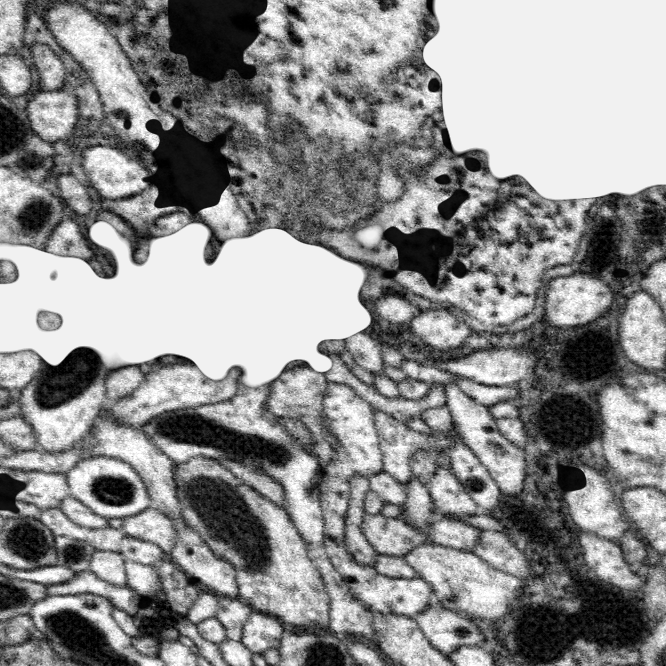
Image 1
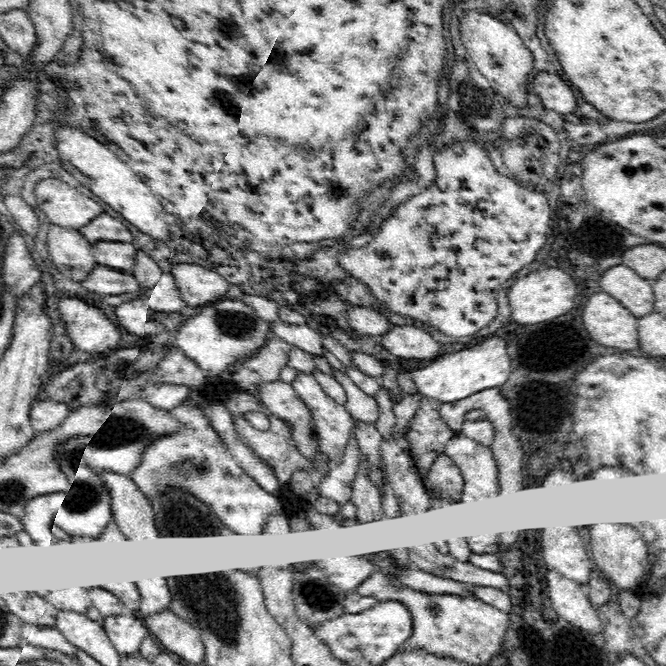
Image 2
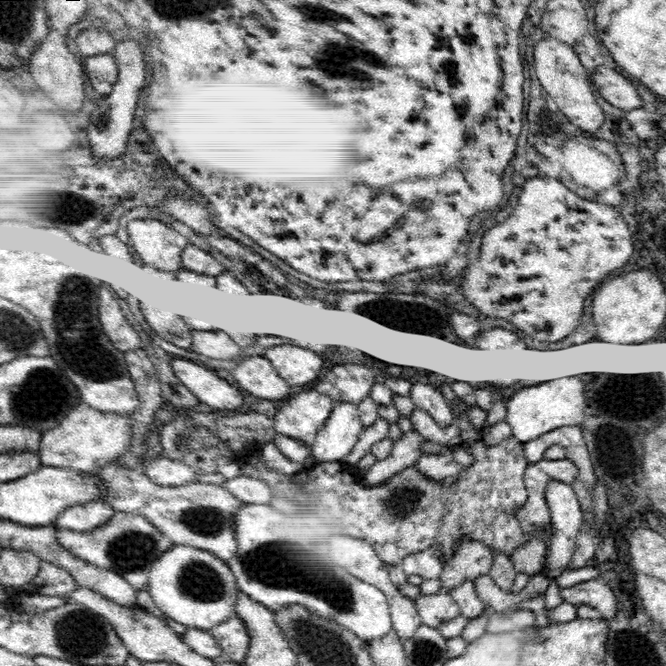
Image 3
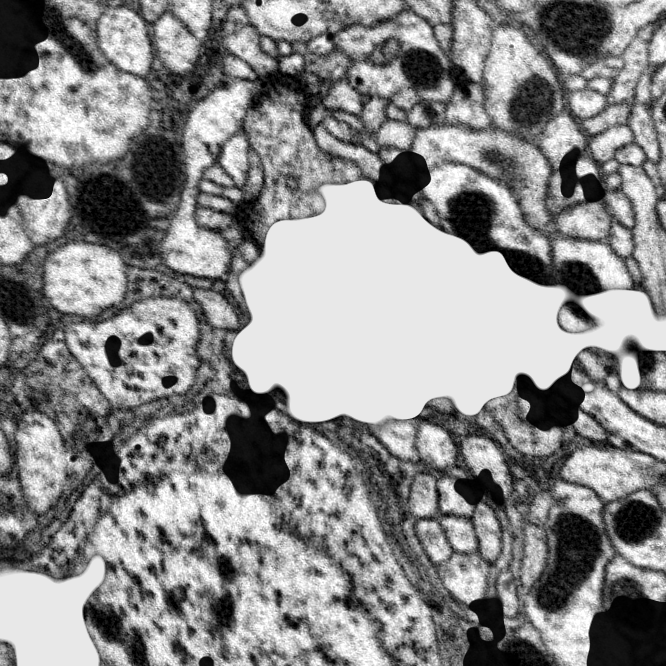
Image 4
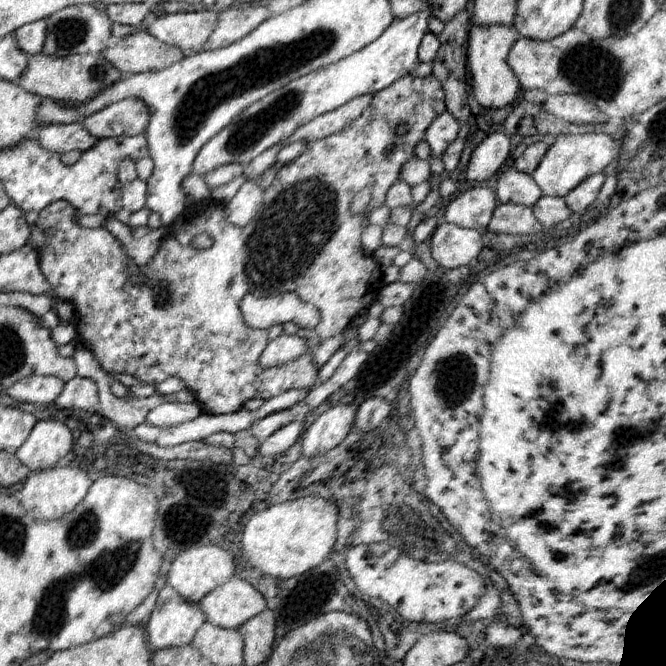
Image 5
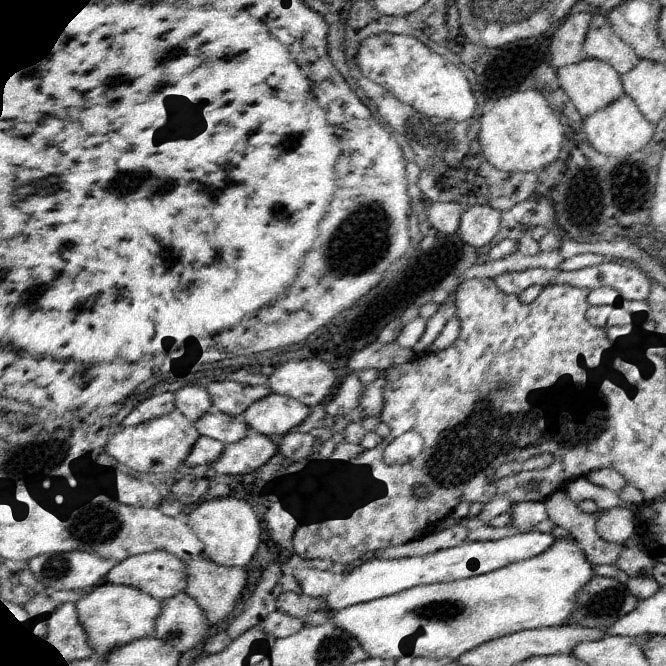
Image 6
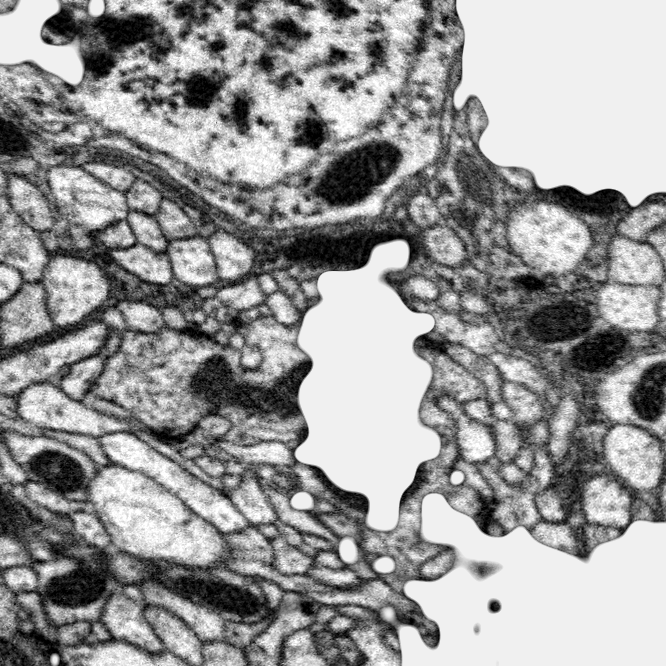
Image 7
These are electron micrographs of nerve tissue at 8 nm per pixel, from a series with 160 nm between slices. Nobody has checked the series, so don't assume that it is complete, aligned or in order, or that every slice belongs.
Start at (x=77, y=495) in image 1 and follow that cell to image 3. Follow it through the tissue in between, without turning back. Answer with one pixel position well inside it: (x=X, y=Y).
(x=192, y=588)

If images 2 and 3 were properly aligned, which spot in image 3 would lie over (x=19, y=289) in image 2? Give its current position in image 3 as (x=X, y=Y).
(x=119, y=350)

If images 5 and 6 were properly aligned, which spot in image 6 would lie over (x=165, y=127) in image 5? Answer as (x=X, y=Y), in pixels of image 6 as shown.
(x=578, y=575)

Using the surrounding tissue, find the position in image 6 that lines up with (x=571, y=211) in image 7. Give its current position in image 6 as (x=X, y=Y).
(x=516, y=85)

